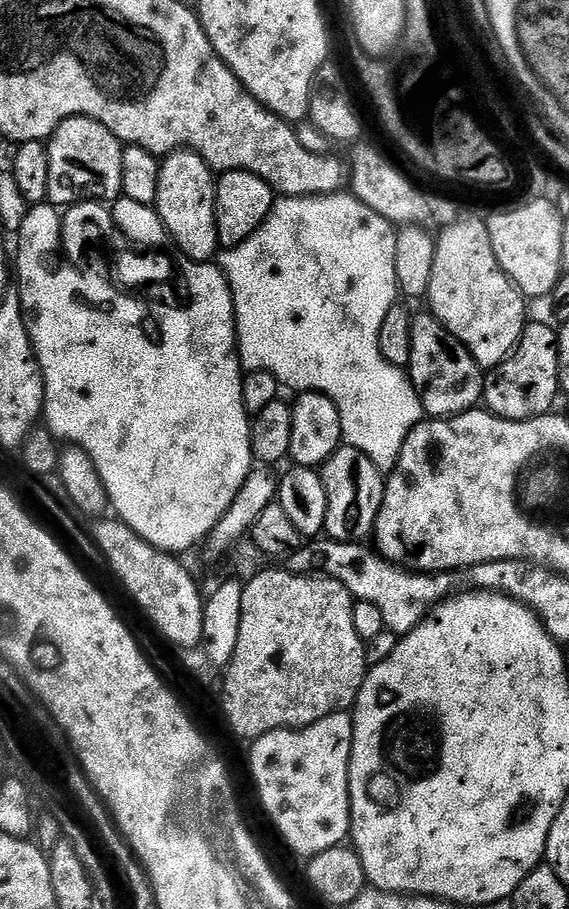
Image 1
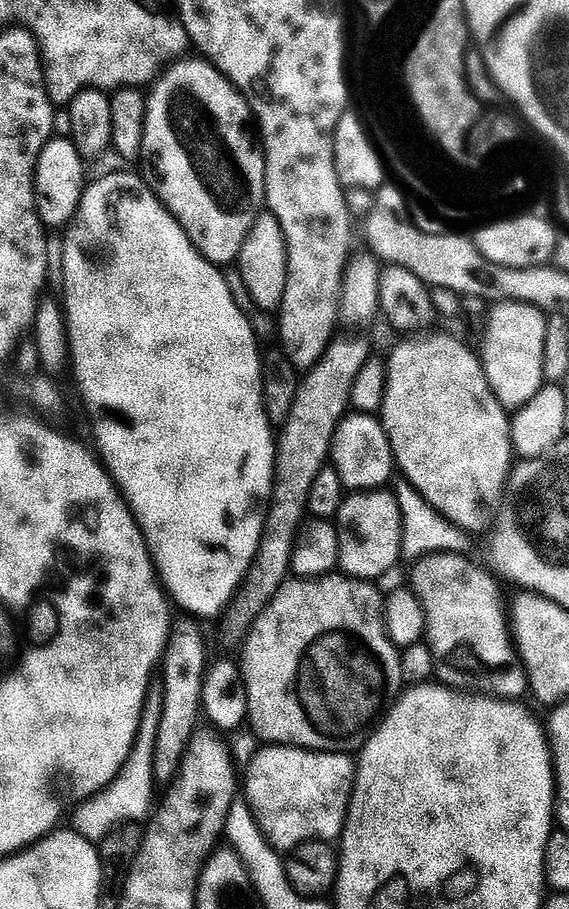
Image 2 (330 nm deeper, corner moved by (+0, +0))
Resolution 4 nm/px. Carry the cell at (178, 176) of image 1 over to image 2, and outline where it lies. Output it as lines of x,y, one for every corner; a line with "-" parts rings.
203,58
192,59
173,63
151,85
152,96
150,92
147,97
148,113
140,151
144,176
148,179
147,187
155,192
157,200
176,219
178,226
182,226
198,252
217,266
235,265
252,223
266,200
257,187
264,183
264,154
254,139
253,129
252,132
248,129
248,120
253,119
253,114
244,95
216,69
216,65

